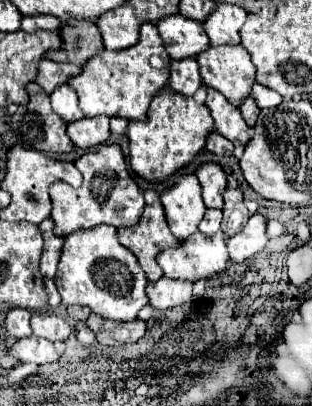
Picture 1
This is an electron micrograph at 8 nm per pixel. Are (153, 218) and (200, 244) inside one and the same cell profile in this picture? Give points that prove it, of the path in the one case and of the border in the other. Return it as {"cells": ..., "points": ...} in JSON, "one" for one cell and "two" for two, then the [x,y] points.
{"cells":"two","points":[[163,276],[162,268],[157,260],[158,255],[168,249],[179,249],[179,246],[184,246],[185,240]]}

